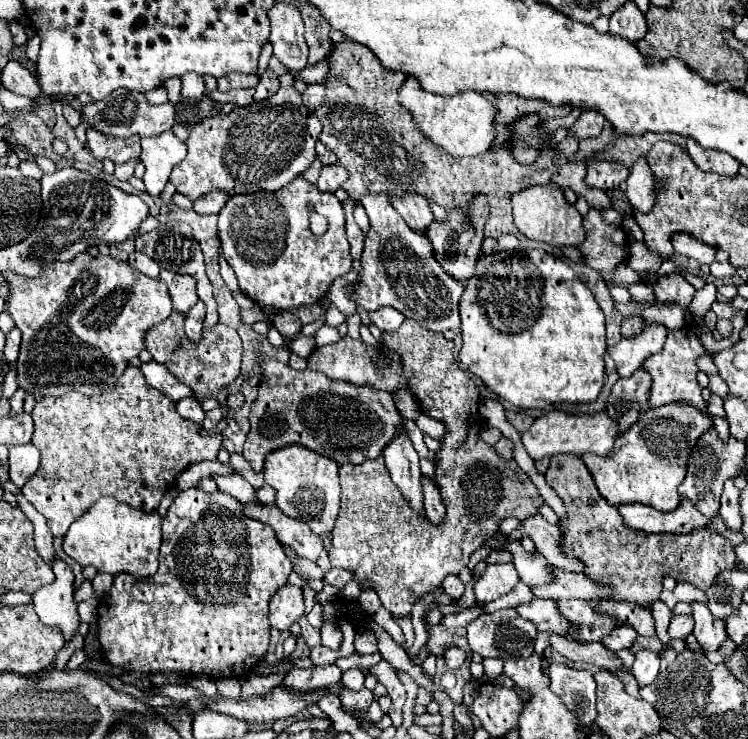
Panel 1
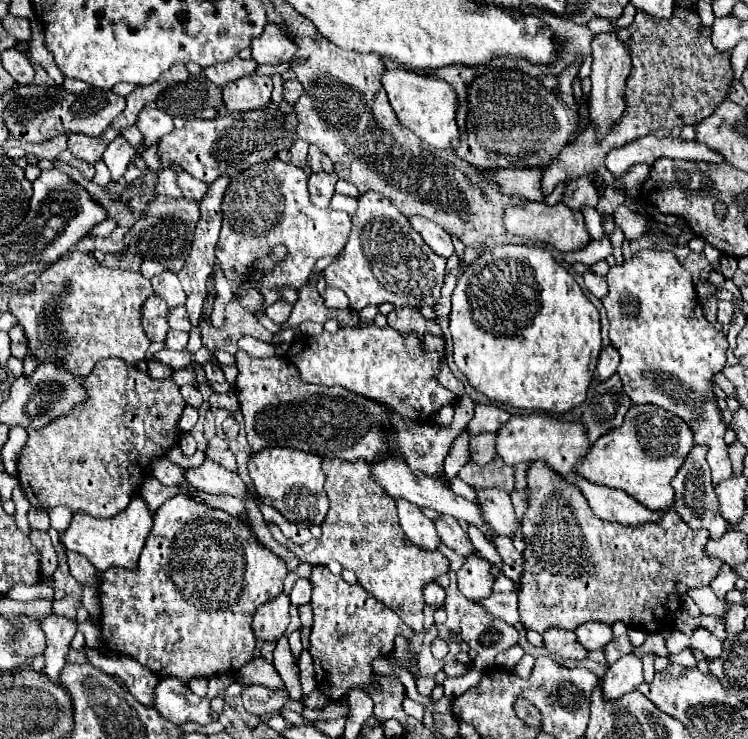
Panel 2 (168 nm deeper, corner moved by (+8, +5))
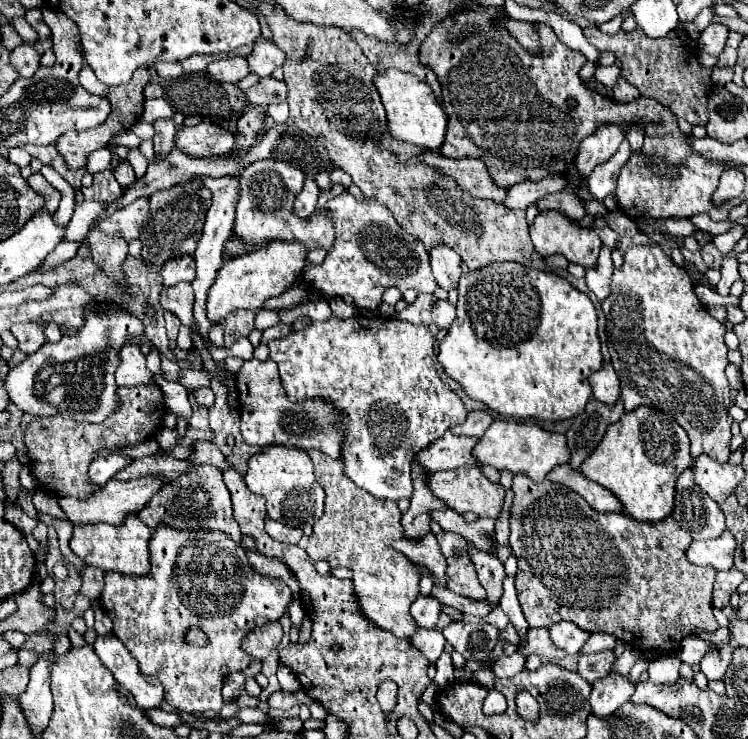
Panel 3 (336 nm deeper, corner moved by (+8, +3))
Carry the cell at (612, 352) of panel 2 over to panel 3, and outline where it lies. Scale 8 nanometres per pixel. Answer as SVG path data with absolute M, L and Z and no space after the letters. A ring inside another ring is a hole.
M606 363L600 371L596 371L590 377L590 385L592 385L596 401L602 401L608 407L618 403L618 399L620 399L620 381L618 381L618 375L616 375L616 371L610 363Z

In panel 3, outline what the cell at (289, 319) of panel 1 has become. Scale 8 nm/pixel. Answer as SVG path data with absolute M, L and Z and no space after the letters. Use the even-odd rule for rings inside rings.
M264 309L264 311L258 311L254 323L256 323L256 329L258 329L258 331L264 331L266 327L278 325L278 323L280 323L278 311L276 311L276 309L272 309L272 311L266 311L266 309Z

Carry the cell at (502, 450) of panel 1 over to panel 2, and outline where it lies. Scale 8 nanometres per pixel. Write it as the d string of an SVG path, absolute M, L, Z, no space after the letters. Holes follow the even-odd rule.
M482 433L472 437L470 449L472 449L472 459L478 465L486 465L496 457L496 433Z

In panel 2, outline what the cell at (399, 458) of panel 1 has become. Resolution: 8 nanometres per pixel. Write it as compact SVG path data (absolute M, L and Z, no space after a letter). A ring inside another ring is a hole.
M396 499L396 507L400 525L412 543L416 543L422 549L436 549L440 545L440 537L436 535L432 519L428 519L420 511L420 507L416 507L406 499Z

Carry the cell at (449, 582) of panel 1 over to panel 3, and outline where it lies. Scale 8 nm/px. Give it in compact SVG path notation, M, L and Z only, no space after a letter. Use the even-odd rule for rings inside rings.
M420 595L410 607L410 615L418 627L434 629L440 615L440 603L428 595Z

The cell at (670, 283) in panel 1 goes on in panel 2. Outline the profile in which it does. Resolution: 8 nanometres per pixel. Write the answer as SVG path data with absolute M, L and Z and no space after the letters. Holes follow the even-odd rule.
M642 249L632 259L624 261L624 265L610 267L606 281L610 285L608 295L602 299L606 307L608 321L610 321L610 341L622 355L618 365L618 375L624 383L626 395L632 399L634 405L652 403L676 413L684 419L694 431L696 445L708 445L708 463L712 469L712 483L718 485L724 479L732 477L732 467L728 459L728 447L724 443L726 423L722 419L720 407L716 397L710 389L712 377L722 371L726 365L726 335L716 331L702 313L702 305L696 299L692 275L678 263L672 251L658 251L658 249Z

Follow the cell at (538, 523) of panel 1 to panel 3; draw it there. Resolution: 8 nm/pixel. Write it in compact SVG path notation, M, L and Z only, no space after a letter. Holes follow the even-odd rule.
M464 465L464 467L448 469L448 471L432 471L428 475L428 487L434 497L444 501L450 509L458 513L472 511L472 513L478 513L480 517L496 519L504 503L504 487L488 481L478 465Z

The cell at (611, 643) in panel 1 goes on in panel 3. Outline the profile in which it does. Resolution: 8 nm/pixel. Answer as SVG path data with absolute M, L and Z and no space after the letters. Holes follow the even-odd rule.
M560 621L552 627L548 627L550 631L550 639L554 641L554 645L558 649L564 649L566 653L580 653L582 645L588 641L588 633L582 631L580 627L568 623L568 621Z

